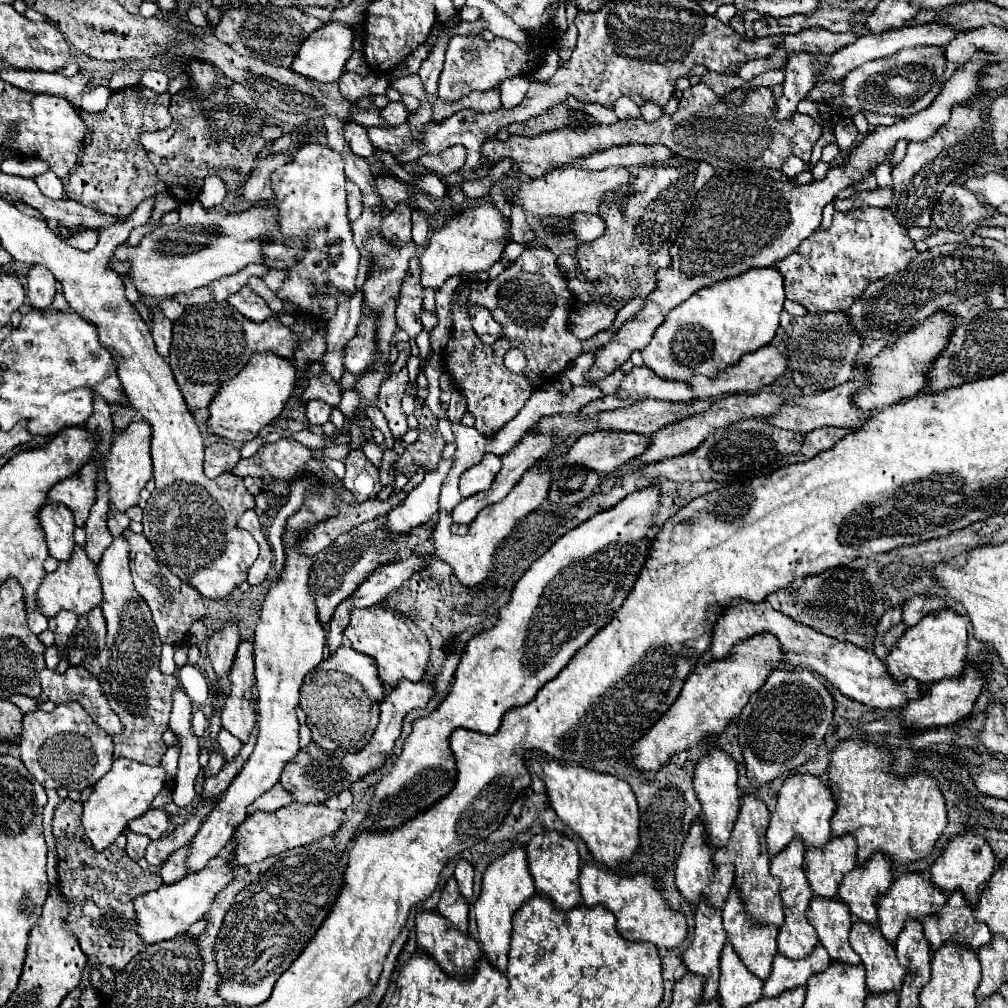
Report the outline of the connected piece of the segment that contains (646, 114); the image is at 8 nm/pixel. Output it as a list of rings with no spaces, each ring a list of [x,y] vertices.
[[[646,104],[640,110],[642,110],[642,120],[646,122],[654,122],[654,118],[662,116],[662,108],[658,104]]]

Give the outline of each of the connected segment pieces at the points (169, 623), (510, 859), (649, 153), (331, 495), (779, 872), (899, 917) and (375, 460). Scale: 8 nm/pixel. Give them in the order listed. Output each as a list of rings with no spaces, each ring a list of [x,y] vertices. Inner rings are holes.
[[[126,528],[122,532],[122,536],[130,544],[130,570],[132,570],[136,592],[150,606],[152,616],[154,616],[154,624],[156,624],[158,634],[160,634],[160,640],[164,644],[172,644],[172,646],[184,642],[184,638],[190,632],[190,626],[196,620],[202,620],[206,614],[204,598],[194,588],[190,588],[182,580],[178,580],[162,562],[158,562],[158,558],[154,556],[154,548],[150,546],[150,542],[146,540],[144,534],[136,534],[130,528]]]
[[[512,848],[504,856],[496,858],[492,864],[488,864],[484,876],[482,876],[482,892],[474,904],[474,914],[478,922],[478,934],[480,942],[484,946],[484,956],[498,968],[506,968],[508,962],[508,950],[510,950],[510,936],[512,936],[512,916],[514,912],[532,898],[536,892],[534,880],[528,868],[528,858],[524,848]]]
[[[626,144],[626,146],[612,146],[606,150],[596,150],[588,156],[580,156],[566,164],[554,166],[554,170],[570,168],[570,166],[578,166],[578,168],[586,168],[586,170],[604,170],[604,168],[616,168],[616,166],[632,168],[632,166],[650,164],[650,162],[666,160],[666,158],[670,158],[670,150],[666,146]]]
[[[320,482],[312,486],[304,504],[298,512],[294,512],[284,526],[282,542],[284,542],[284,568],[280,576],[270,584],[268,594],[262,602],[262,614],[254,628],[254,662],[256,662],[256,684],[258,684],[258,740],[252,756],[244,764],[242,772],[234,778],[222,798],[216,802],[216,808],[204,820],[200,830],[190,842],[190,852],[186,858],[186,870],[198,872],[202,870],[210,858],[214,858],[226,842],[232,838],[234,828],[246,818],[246,808],[264,792],[268,792],[282,774],[286,762],[290,762],[298,752],[298,720],[296,706],[300,702],[300,686],[304,676],[314,670],[324,658],[326,632],[320,624],[314,596],[308,586],[312,558],[306,554],[298,554],[296,546],[304,532],[318,522],[324,522],[338,514],[340,494],[334,482]]]
[[[794,838],[782,852],[778,852],[770,864],[770,872],[772,876],[780,878],[782,880],[782,888],[780,888],[780,898],[784,902],[784,924],[780,926],[780,934],[778,934],[778,952],[788,956],[788,958],[804,958],[808,956],[814,946],[818,944],[818,936],[816,936],[816,930],[810,926],[810,922],[806,920],[806,908],[814,896],[810,884],[808,884],[808,878],[802,870],[802,864],[804,864],[804,844],[802,840]]]
[[[908,872],[908,874],[902,874],[892,886],[890,890],[882,896],[882,900],[878,902],[878,926],[884,934],[884,938],[888,942],[896,942],[900,930],[904,928],[904,922],[910,920],[910,918],[916,918],[916,920],[924,920],[926,916],[930,916],[930,912],[934,908],[942,908],[946,904],[946,894],[940,892],[938,886],[934,886],[932,880],[924,878],[924,874],[918,874],[918,872]]]
[[[366,442],[364,448],[362,448],[362,452],[366,454],[366,458],[368,458],[376,468],[380,468],[380,464],[382,464],[382,450],[380,450],[378,444],[374,444],[374,442]]]

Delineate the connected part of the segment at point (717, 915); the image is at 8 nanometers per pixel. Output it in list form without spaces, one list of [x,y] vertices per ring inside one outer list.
[[[700,900],[696,906],[696,930],[690,948],[684,952],[684,964],[692,974],[706,978],[704,1000],[718,994],[720,976],[720,952],[726,942],[726,932],[722,928],[722,912]]]

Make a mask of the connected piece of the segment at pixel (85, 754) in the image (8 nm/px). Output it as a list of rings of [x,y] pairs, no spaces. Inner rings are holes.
[[[66,702],[56,706],[54,712],[36,710],[24,716],[24,732],[20,738],[20,760],[26,770],[44,786],[44,788],[66,788],[82,792],[88,786],[94,786],[112,766],[112,736],[104,732],[94,720],[90,720],[88,712],[78,702]]]

